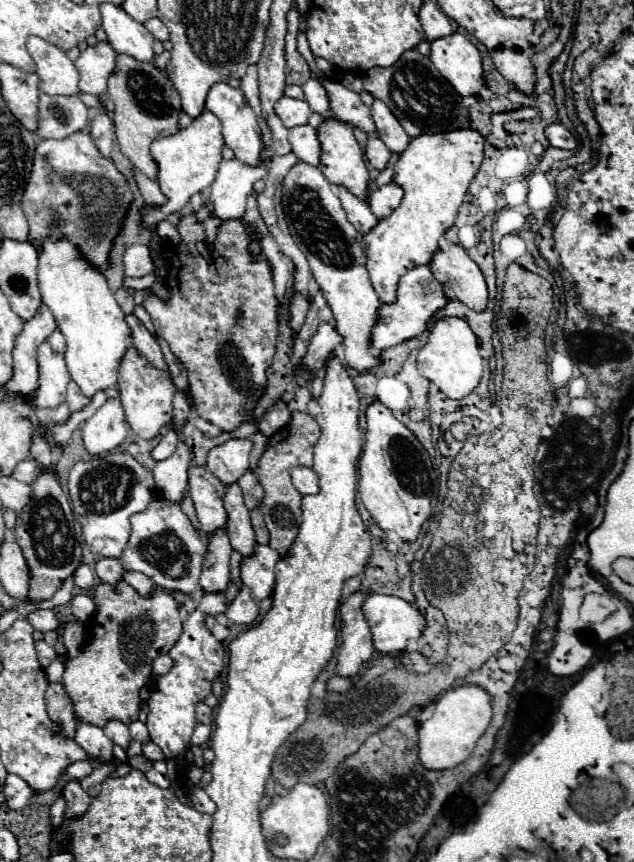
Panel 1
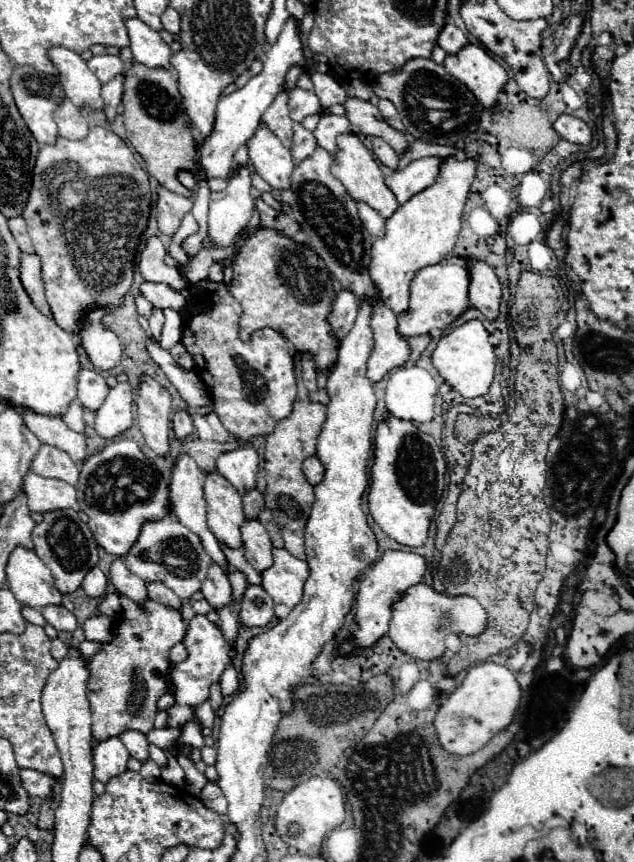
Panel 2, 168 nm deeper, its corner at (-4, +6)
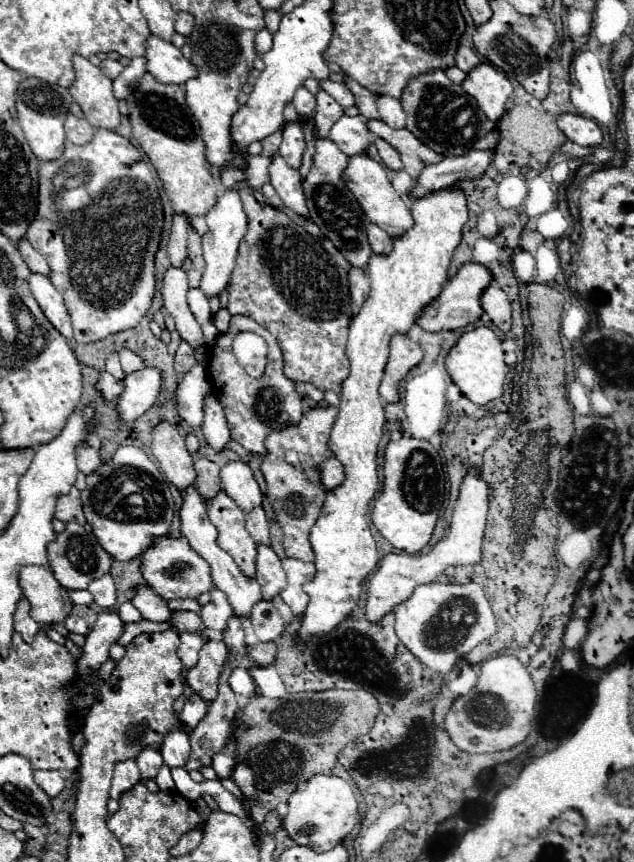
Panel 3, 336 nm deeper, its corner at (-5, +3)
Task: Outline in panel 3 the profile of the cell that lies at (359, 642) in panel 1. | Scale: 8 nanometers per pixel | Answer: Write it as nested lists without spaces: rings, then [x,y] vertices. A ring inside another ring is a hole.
[[[472,467],[460,485],[460,495],[454,505],[450,527],[428,553],[424,555],[406,555],[406,553],[390,553],[382,557],[380,567],[368,581],[368,601],[366,601],[366,615],[372,623],[378,623],[388,611],[400,605],[418,585],[436,581],[438,575],[444,573],[446,567],[456,565],[470,565],[482,559],[482,537],[486,529],[486,515],[488,515],[488,501],[490,501],[490,485],[482,479],[480,471]]]

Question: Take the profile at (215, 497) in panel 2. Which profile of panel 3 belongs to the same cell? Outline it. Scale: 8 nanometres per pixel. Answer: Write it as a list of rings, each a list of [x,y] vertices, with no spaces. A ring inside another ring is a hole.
[[[220,491],[208,503],[208,517],[218,529],[216,543],[234,559],[246,577],[254,577],[256,543],[244,527],[246,513],[224,491]]]

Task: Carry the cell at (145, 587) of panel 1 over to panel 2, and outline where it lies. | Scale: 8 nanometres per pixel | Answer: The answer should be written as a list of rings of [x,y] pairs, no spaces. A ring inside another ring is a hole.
[[[149,582],[147,584],[147,594],[149,594],[149,600],[155,600],[155,602],[161,602],[161,604],[167,604],[167,606],[173,606],[173,608],[181,610],[181,598],[175,596],[175,592],[171,592],[161,582]]]

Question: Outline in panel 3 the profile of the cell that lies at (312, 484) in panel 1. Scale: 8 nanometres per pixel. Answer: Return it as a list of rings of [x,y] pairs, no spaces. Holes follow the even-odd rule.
[[[330,457],[326,459],[322,465],[320,465],[320,473],[322,473],[322,483],[324,487],[330,491],[330,489],[336,489],[342,481],[344,481],[344,467],[338,459]]]

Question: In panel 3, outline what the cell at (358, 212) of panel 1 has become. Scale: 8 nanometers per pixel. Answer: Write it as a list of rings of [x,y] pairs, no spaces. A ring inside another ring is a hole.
[[[368,223],[368,241],[370,241],[370,247],[372,247],[372,253],[378,253],[378,255],[388,255],[392,251],[392,239],[388,237],[386,231],[382,231],[380,227]]]

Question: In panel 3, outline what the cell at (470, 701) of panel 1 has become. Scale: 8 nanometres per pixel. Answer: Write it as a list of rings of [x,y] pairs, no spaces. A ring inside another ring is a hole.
[[[508,653],[484,661],[478,685],[454,701],[446,715],[446,731],[454,745],[468,753],[492,753],[520,745],[532,729],[536,713],[536,687],[526,665]]]

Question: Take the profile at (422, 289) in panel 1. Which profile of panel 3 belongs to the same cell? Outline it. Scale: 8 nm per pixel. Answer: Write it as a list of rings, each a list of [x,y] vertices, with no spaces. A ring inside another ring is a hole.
[[[480,263],[462,265],[460,271],[452,279],[448,279],[448,283],[442,287],[442,293],[438,295],[438,299],[434,299],[434,303],[424,309],[424,313],[420,315],[420,319],[416,323],[426,331],[444,331],[444,329],[460,331],[460,329],[472,325],[484,313],[484,309],[480,305],[480,297],[492,281],[494,281],[494,277],[488,267],[484,267]]]

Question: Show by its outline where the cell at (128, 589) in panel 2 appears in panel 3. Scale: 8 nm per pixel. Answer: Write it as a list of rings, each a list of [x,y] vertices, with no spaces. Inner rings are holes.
[[[138,587],[132,603],[142,613],[142,617],[148,621],[164,623],[170,619],[170,611],[166,607],[166,601],[148,587]]]

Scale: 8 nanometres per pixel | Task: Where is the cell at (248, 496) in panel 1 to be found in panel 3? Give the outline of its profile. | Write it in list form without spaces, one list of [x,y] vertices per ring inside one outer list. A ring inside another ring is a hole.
[[[256,507],[252,513],[248,513],[248,521],[246,521],[246,529],[252,535],[252,539],[256,543],[262,545],[270,545],[270,535],[268,535],[268,519],[262,511],[262,507]]]

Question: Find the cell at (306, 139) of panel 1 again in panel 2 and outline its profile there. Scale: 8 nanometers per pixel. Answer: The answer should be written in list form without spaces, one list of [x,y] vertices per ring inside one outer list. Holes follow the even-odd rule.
[[[329,114],[329,116],[321,116],[319,118],[319,124],[313,130],[313,136],[315,136],[319,148],[323,148],[329,154],[333,154],[337,150],[337,146],[335,146],[337,136],[345,134],[345,132],[351,132],[351,130],[353,128],[351,128],[351,124],[349,124],[349,120],[345,116]]]

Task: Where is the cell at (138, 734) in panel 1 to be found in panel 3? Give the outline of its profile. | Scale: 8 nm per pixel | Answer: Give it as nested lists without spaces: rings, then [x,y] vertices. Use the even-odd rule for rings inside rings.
[[[172,731],[164,737],[162,749],[160,749],[164,763],[172,769],[172,767],[184,767],[190,755],[190,741],[188,741],[188,733],[184,731]]]

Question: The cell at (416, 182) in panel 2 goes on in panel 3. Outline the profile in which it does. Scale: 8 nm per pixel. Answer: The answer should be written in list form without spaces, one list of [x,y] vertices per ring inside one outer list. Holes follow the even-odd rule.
[[[472,149],[462,157],[446,157],[444,161],[436,165],[428,165],[420,173],[420,177],[414,181],[410,189],[410,197],[418,199],[432,191],[452,187],[458,181],[480,179],[486,173],[488,165],[492,163],[492,157],[494,157],[492,149],[486,149],[486,151]]]

